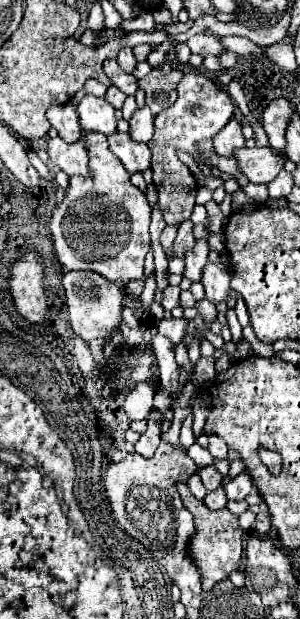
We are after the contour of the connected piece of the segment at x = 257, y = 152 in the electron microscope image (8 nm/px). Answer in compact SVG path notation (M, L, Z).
M239 148L233 152L233 158L253 184L269 184L283 168L283 158L271 148Z

